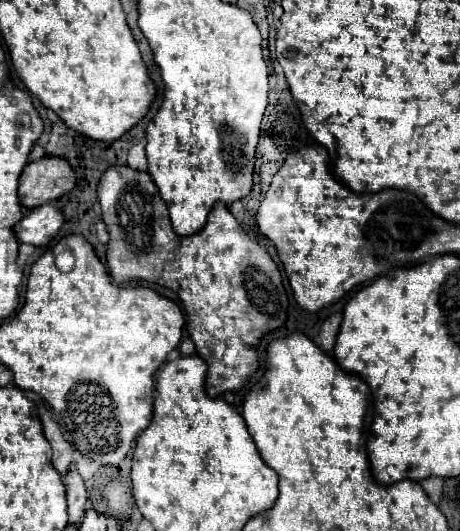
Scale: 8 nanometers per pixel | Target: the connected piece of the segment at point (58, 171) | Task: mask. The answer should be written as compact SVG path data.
M43 156L41 160L29 162L23 168L23 174L19 178L19 202L27 208L37 208L49 200L55 200L63 196L65 192L73 190L75 186L75 172L69 166L65 158L55 158L55 156Z

